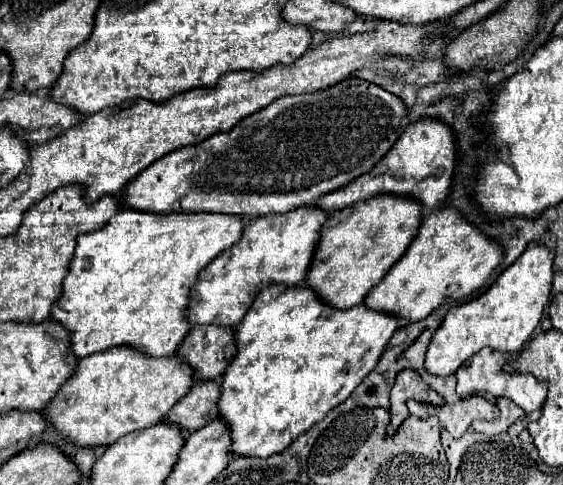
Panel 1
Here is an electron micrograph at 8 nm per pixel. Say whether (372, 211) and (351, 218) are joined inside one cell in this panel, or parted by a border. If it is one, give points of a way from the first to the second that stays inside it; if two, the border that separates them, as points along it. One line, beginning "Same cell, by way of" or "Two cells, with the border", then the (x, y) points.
Same cell, by way of (362, 214)

